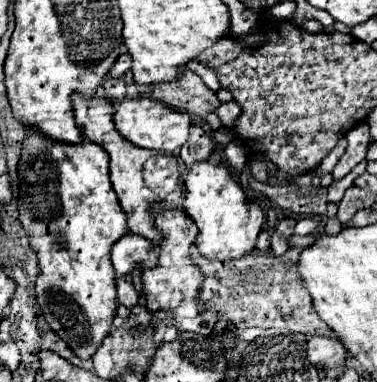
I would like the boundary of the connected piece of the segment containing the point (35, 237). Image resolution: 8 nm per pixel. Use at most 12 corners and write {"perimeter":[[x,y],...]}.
{"perimeter":[[28,127],[18,221],[36,301],[88,359],[128,233],[108,153]]}

